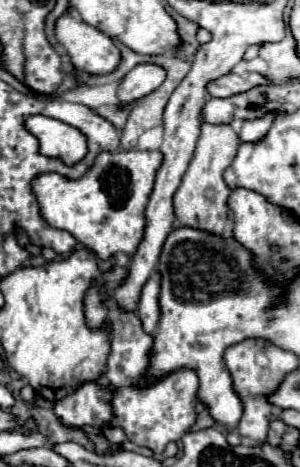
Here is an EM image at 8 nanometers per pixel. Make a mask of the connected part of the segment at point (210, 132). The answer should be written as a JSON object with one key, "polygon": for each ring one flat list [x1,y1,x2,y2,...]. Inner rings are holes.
{"polygon":[[201,125,201,137,197,141,195,157,183,175,181,187,175,193,175,215,183,227,195,227,213,235,223,235,223,227,227,221,227,197,231,189,223,181,225,167,233,161,233,155,237,153,237,135,229,125]]}

